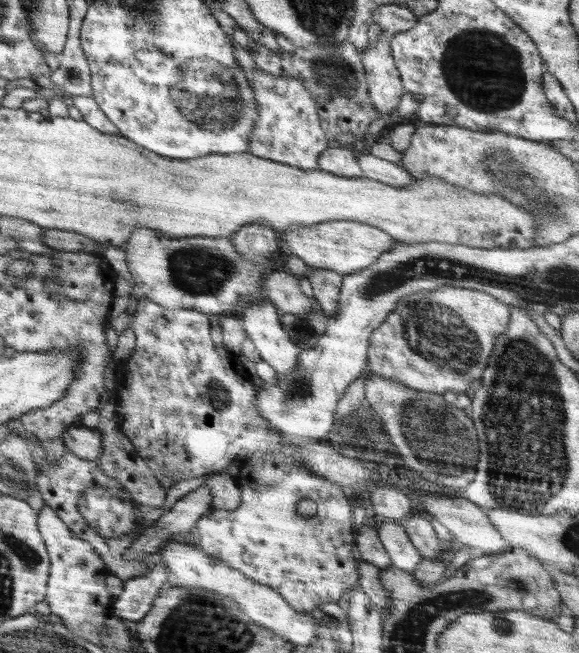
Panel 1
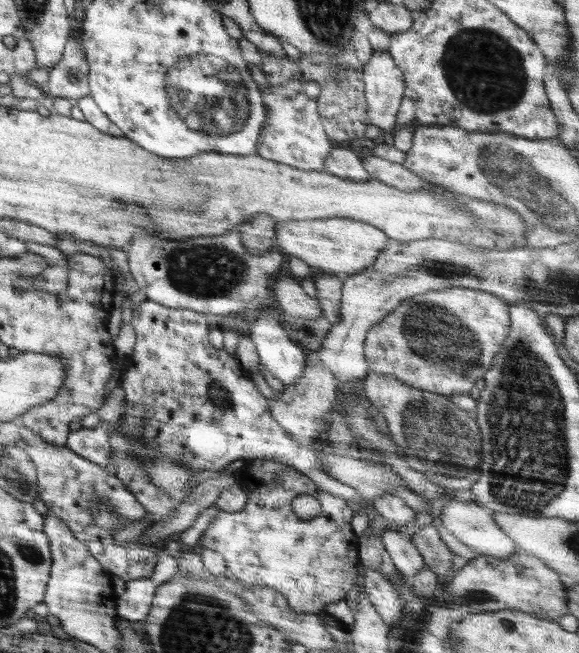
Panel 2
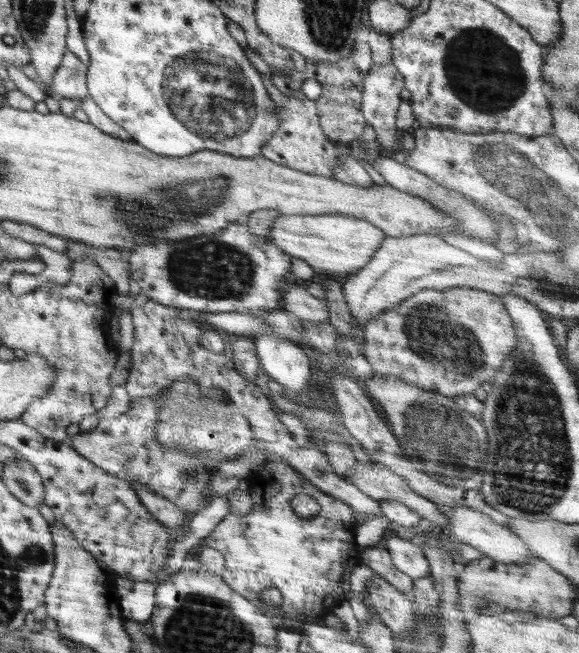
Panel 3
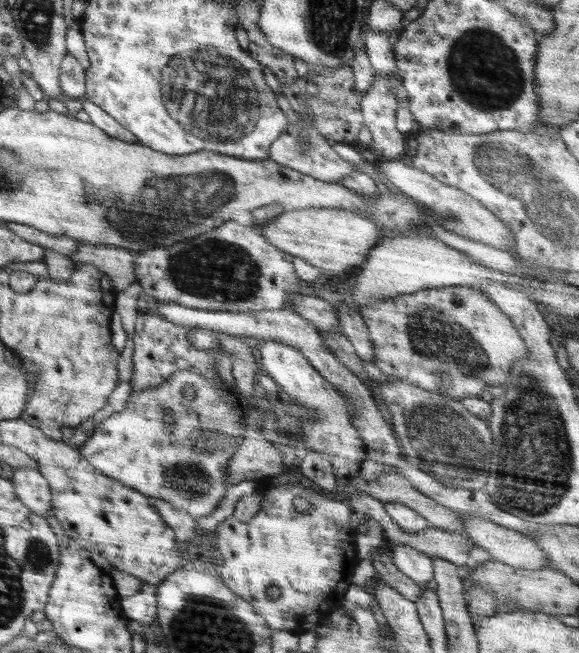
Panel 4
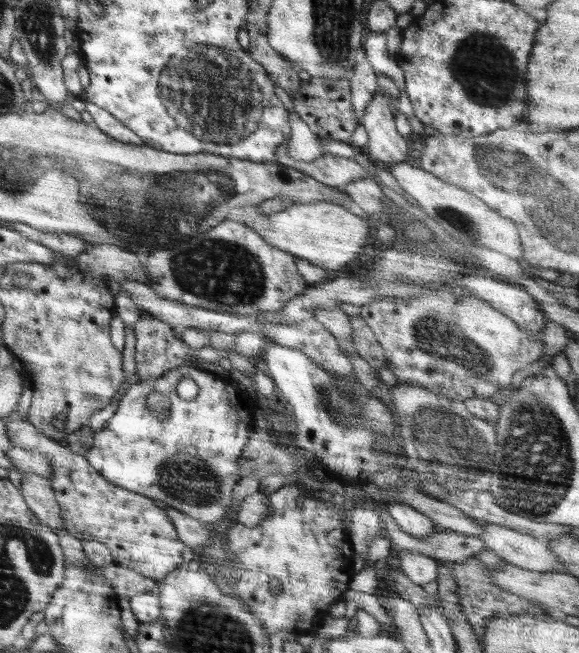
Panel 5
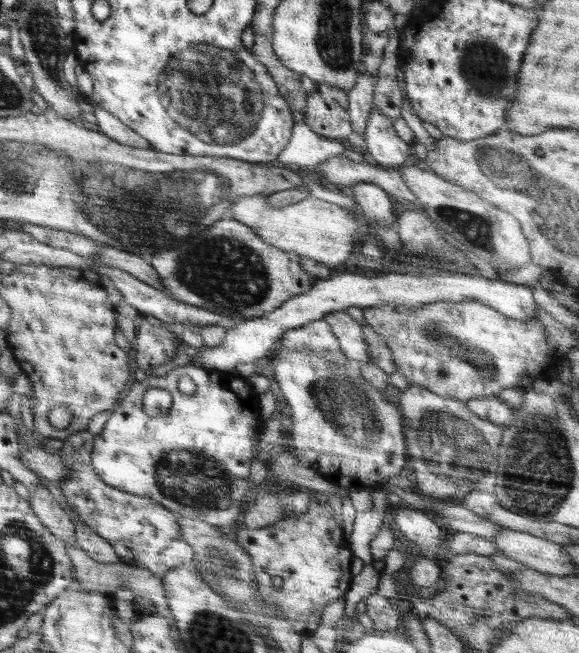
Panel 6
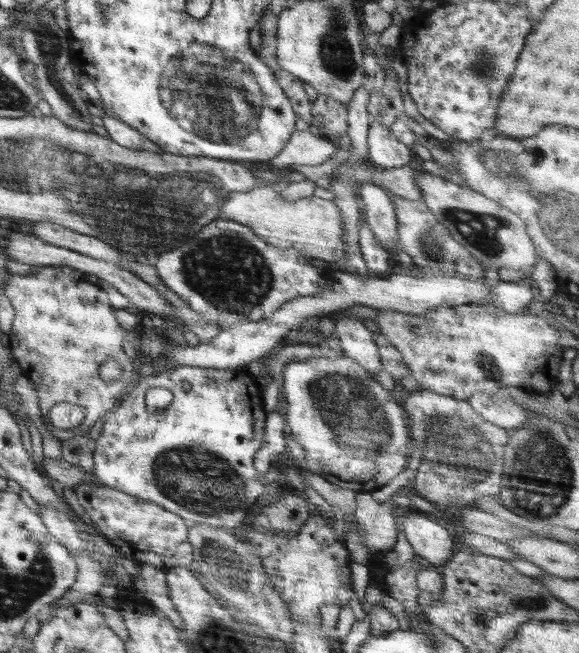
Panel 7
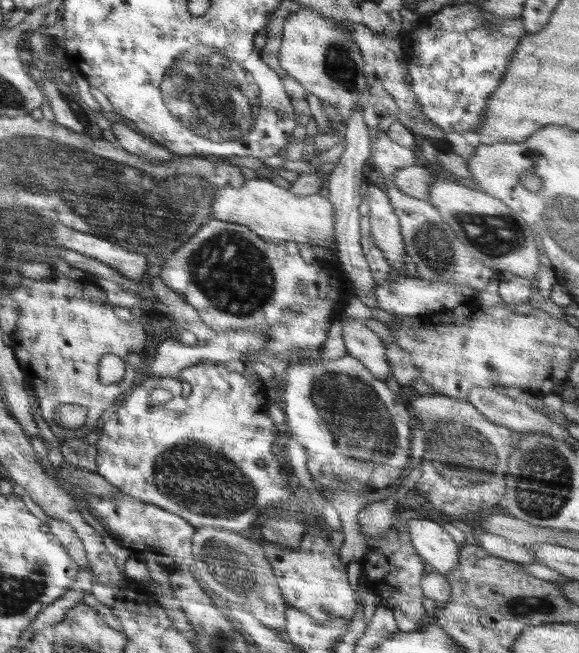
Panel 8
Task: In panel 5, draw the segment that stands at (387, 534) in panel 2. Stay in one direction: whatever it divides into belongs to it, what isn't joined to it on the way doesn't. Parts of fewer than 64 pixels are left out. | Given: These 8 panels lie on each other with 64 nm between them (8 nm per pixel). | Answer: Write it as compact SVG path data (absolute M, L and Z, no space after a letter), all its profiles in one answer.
M394 550L398 555L397 568L402 571L410 582L420 585L434 582L438 576L438 564L436 560L420 553L402 550Z

